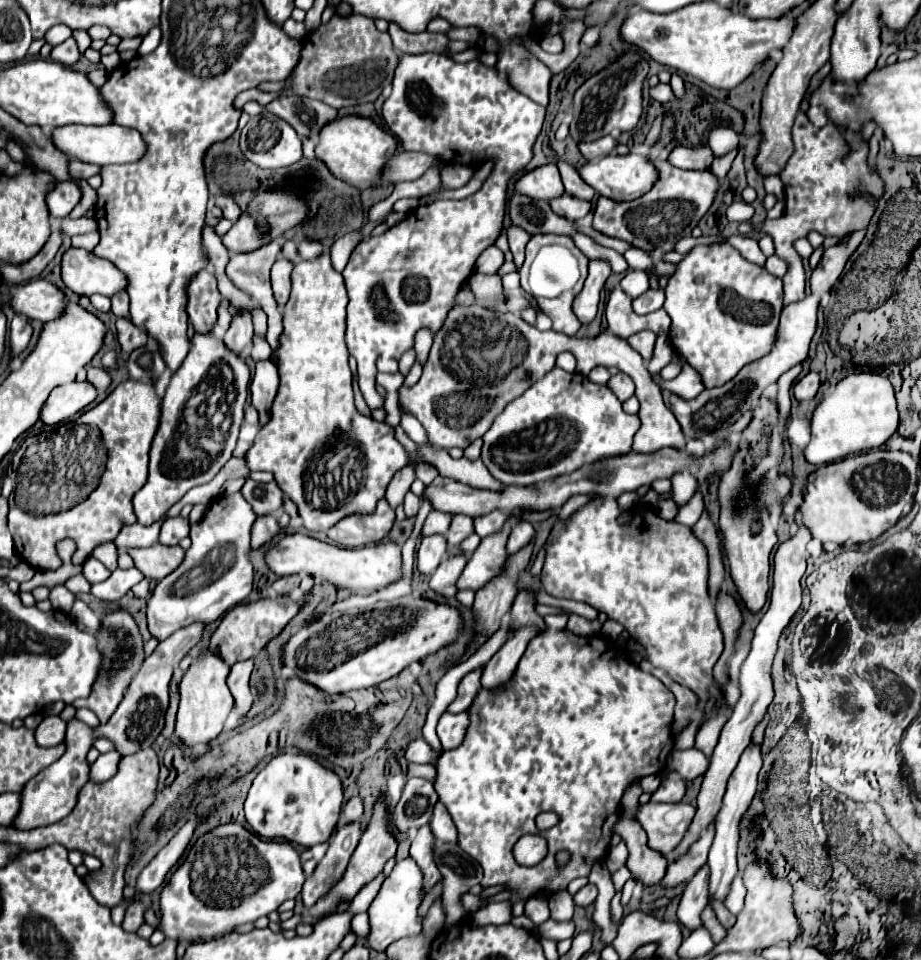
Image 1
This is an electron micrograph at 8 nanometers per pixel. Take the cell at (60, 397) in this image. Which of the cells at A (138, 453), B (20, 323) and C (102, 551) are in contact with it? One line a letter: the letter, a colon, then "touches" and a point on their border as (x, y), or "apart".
A: touches (59, 423)
B: apart
C: apart

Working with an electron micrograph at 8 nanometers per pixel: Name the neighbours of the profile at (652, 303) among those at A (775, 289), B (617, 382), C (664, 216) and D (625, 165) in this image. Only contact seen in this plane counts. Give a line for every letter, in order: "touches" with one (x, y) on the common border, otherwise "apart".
A: touches (664, 293)
B: apart
C: apart
D: apart

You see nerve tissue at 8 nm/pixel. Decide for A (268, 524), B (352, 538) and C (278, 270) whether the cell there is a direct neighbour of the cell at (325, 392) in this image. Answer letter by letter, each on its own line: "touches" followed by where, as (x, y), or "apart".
A: apart
B: touches (355, 512)
C: touches (291, 286)

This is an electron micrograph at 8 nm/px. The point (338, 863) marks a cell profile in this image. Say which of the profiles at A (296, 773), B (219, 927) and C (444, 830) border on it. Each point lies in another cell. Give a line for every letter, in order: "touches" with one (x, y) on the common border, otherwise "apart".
A: touches (333, 832)
B: touches (302, 885)
C: apart

